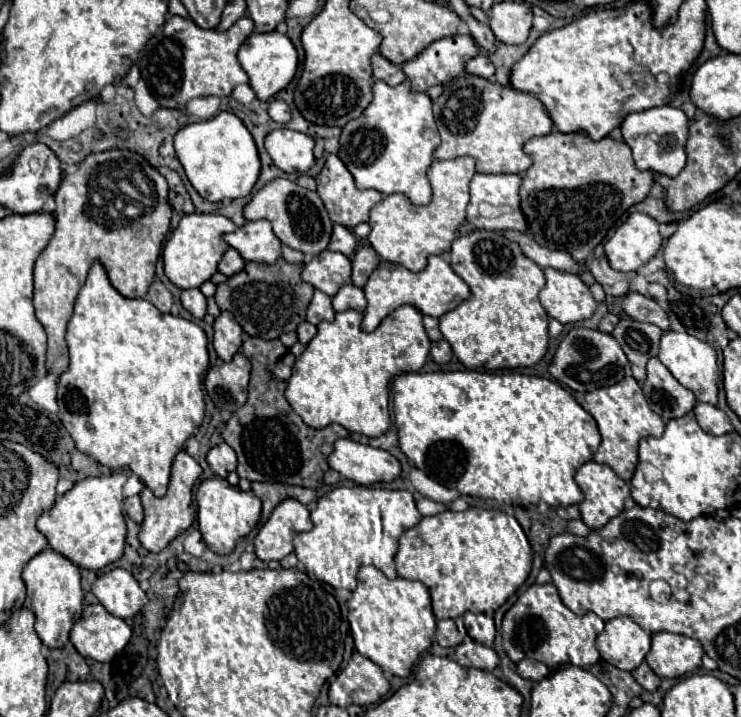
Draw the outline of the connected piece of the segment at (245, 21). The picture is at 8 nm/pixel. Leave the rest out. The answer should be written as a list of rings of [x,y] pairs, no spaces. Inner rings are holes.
[[[170,16],[142,50],[138,60],[142,78],[146,80],[152,96],[164,108],[184,110],[196,96],[230,96],[234,86],[250,82],[238,62],[238,48],[252,32],[254,22],[250,16],[240,18],[240,22],[224,32],[198,28],[192,18]]]

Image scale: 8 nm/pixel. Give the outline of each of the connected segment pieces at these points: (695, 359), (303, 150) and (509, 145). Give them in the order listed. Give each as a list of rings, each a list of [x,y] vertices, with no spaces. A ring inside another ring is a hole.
[[[668,330],[668,334],[662,336],[658,358],[660,358],[660,362],[672,372],[672,376],[674,376],[682,386],[686,386],[688,390],[694,392],[694,396],[696,396],[698,402],[706,402],[706,404],[716,406],[720,370],[718,370],[716,350],[714,350],[708,342],[702,342],[702,340],[698,340],[698,338],[692,338],[690,334],[680,334],[680,332]]]
[[[272,130],[266,138],[266,150],[276,166],[288,174],[306,174],[314,166],[314,138],[296,130]]]
[[[462,72],[446,84],[442,96],[434,100],[434,116],[442,144],[434,158],[450,160],[472,156],[476,170],[484,174],[522,174],[532,166],[532,158],[524,152],[524,142],[534,136],[546,136],[554,130],[554,122],[544,104],[512,86],[500,86],[482,76]]]

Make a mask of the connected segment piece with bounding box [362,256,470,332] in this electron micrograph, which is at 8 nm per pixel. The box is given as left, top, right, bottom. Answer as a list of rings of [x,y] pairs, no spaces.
[[[432,256],[428,258],[428,266],[420,272],[412,272],[404,268],[402,264],[392,264],[392,262],[382,262],[370,276],[368,284],[364,286],[364,294],[368,300],[368,306],[364,310],[364,322],[362,330],[372,332],[378,328],[378,324],[394,312],[402,304],[414,304],[422,314],[430,316],[444,316],[446,312],[454,310],[458,304],[470,298],[470,288],[468,284],[452,270],[450,262],[446,262],[442,256]]]

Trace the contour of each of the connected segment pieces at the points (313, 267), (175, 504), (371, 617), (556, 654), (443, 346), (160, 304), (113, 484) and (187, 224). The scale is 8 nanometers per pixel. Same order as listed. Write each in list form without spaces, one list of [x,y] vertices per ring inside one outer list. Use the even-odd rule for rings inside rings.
[[[324,250],[318,256],[314,256],[310,262],[306,262],[302,270],[302,278],[310,282],[316,290],[334,296],[338,288],[350,282],[350,272],[352,272],[352,264],[348,256],[344,256],[342,252]]]
[[[180,450],[172,464],[172,476],[170,476],[170,486],[168,486],[166,496],[156,498],[150,488],[144,488],[140,492],[142,506],[144,506],[144,522],[142,522],[142,530],[140,530],[140,542],[146,550],[150,550],[150,552],[164,550],[172,538],[182,534],[194,522],[196,510],[192,508],[192,488],[200,474],[202,474],[200,464],[186,450]]]
[[[362,566],[358,588],[348,600],[348,622],[355,649],[394,676],[408,676],[412,664],[430,648],[436,632],[436,618],[430,594],[422,582],[404,578],[388,580],[376,566]]]
[[[532,584],[520,594],[516,604],[504,614],[502,640],[504,650],[512,662],[524,658],[544,662],[548,668],[564,668],[570,662],[574,666],[590,666],[600,660],[594,640],[604,630],[605,622],[593,612],[576,616],[560,598],[554,584]]]
[[[440,340],[440,342],[432,342],[432,350],[430,350],[432,358],[436,364],[448,364],[452,360],[452,346],[446,342],[446,340]]]
[[[156,278],[146,294],[146,298],[160,310],[160,312],[170,312],[170,306],[172,306],[172,294],[168,292],[168,288]]]
[[[116,470],[112,474],[90,476],[76,482],[72,490],[58,496],[56,504],[38,518],[38,530],[48,538],[56,552],[72,558],[80,568],[100,570],[116,562],[124,554],[126,544],[126,520],[122,512],[122,486],[126,480],[126,470]]]
[[[186,214],[182,216],[178,228],[172,232],[168,242],[164,244],[164,272],[170,278],[172,284],[176,284],[180,290],[186,288],[200,288],[204,282],[208,282],[218,272],[218,262],[222,260],[224,252],[230,248],[222,236],[226,232],[236,230],[234,222],[222,214]]]

